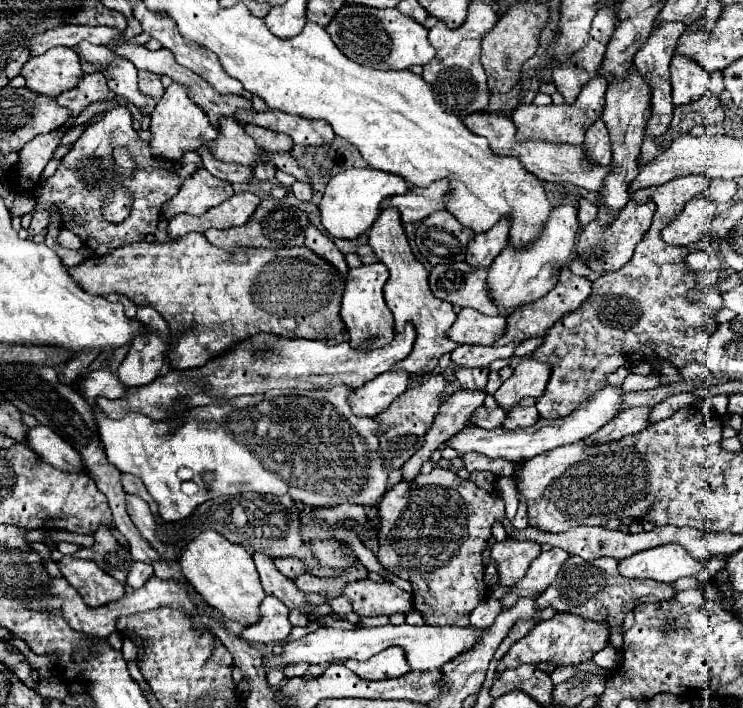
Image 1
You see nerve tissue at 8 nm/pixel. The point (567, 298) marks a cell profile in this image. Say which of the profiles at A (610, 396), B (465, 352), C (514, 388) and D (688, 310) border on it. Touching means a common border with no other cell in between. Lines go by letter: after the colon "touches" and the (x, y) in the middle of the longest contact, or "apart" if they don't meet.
A: apart
B: touches (505, 344)
C: apart
D: touches (572, 311)

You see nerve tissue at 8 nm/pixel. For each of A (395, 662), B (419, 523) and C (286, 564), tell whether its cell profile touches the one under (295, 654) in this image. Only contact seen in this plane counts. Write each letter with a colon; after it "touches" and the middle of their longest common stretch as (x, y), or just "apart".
A: touches (382, 651)
B: touches (447, 625)
C: apart

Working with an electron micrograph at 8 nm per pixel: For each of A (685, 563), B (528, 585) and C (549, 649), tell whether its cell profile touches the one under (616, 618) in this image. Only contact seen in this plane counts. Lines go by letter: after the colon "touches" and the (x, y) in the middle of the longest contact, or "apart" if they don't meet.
A: touches (637, 578)
B: touches (555, 577)
C: touches (586, 619)

